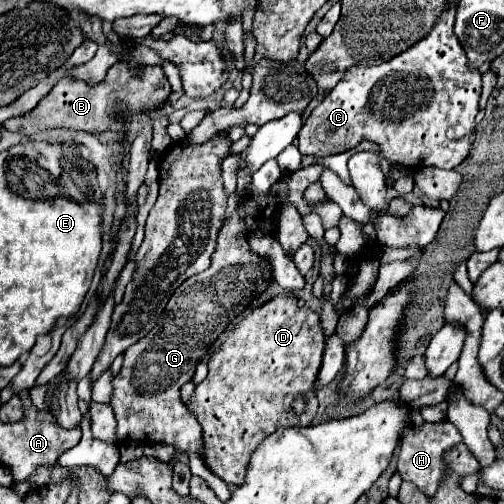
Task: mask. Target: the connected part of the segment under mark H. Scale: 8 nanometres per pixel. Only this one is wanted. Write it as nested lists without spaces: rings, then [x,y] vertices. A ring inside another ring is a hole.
[[[441,421],[441,423],[425,423],[421,429],[417,429],[415,425],[409,427],[405,431],[405,437],[401,439],[401,451],[399,451],[399,459],[397,459],[397,471],[405,481],[415,483],[427,497],[433,497],[441,475],[443,475],[443,453],[447,449],[451,449],[453,445],[461,443],[461,435],[457,431],[455,425],[451,425],[449,421]]]

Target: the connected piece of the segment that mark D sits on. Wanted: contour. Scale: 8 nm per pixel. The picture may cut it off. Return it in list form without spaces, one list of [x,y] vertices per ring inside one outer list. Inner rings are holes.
[[[295,295],[275,297],[259,309],[253,309],[233,331],[233,335],[211,355],[209,375],[195,387],[189,411],[195,413],[205,437],[205,463],[229,487],[239,487],[245,481],[249,459],[255,449],[279,427],[311,425],[317,413],[317,397],[313,395],[313,377],[321,365],[325,335],[319,325],[319,315],[309,307],[299,307]],[[297,393],[309,393],[309,405],[303,415],[291,413],[291,403]]]

